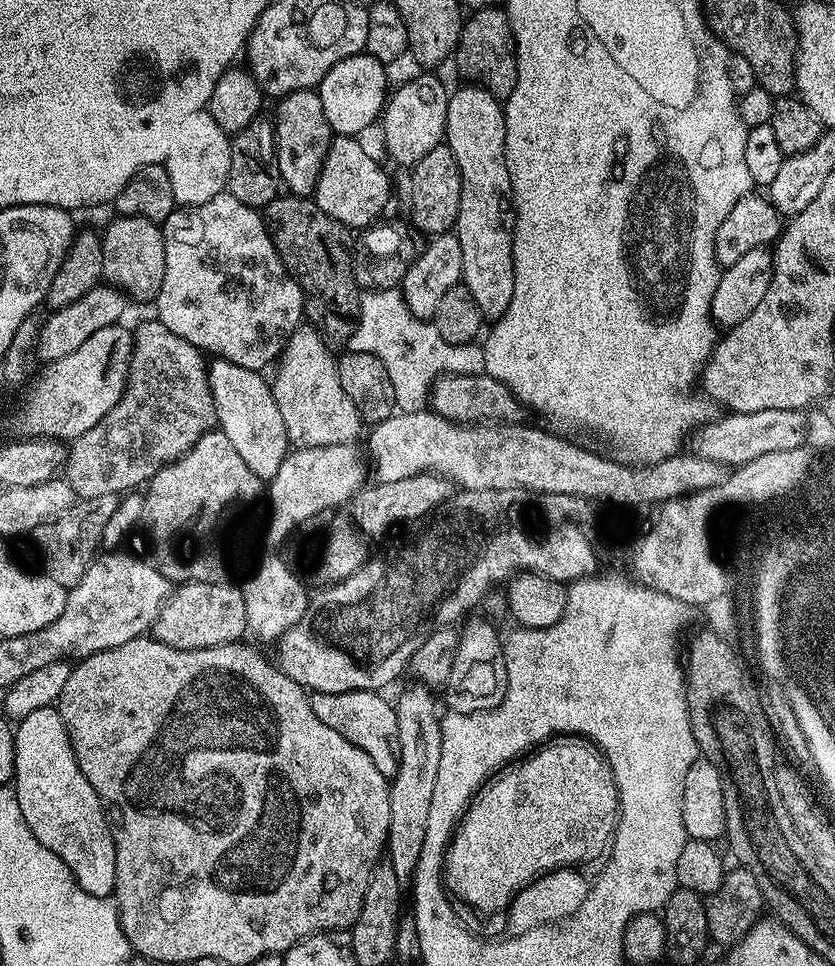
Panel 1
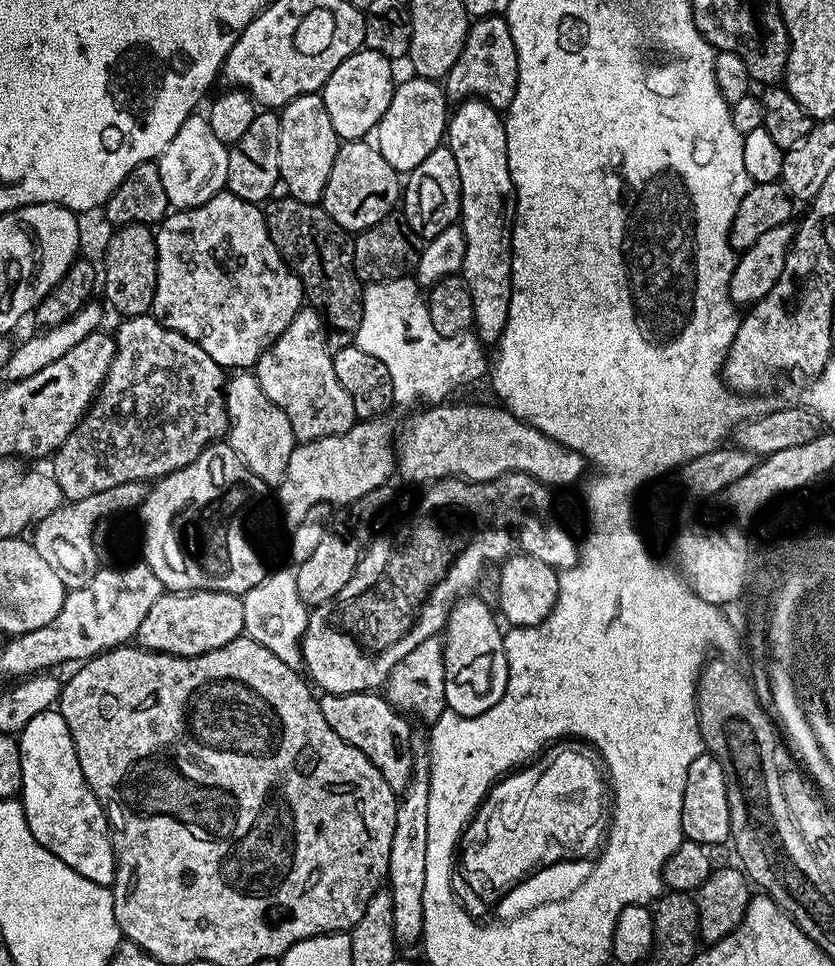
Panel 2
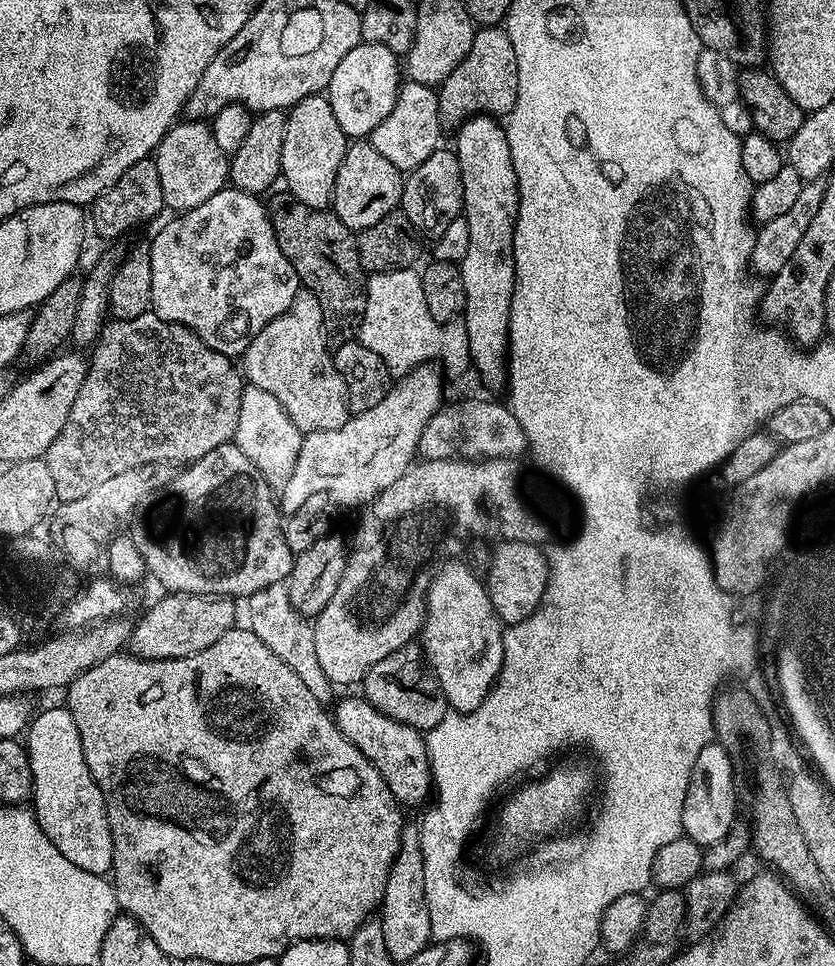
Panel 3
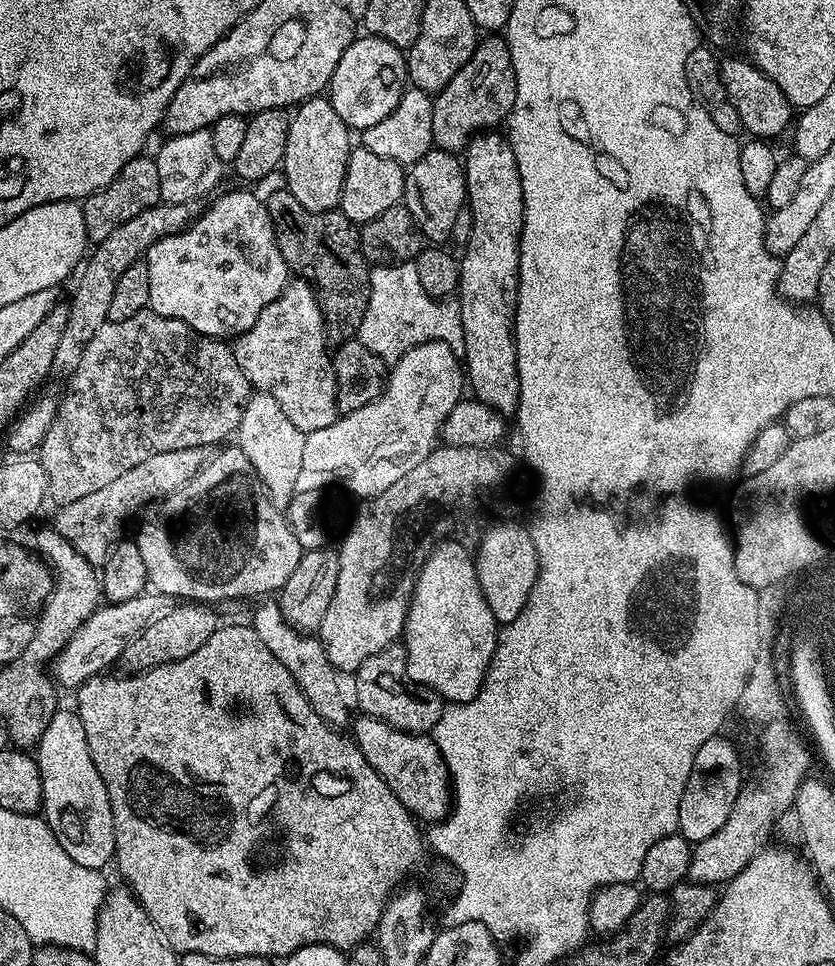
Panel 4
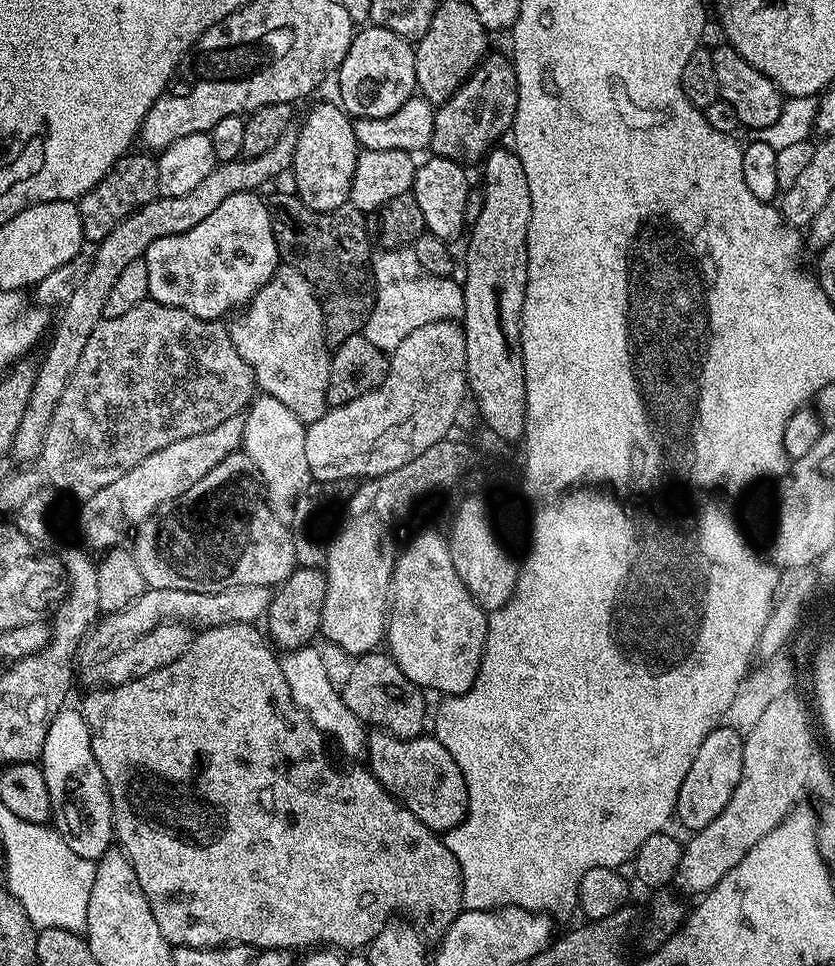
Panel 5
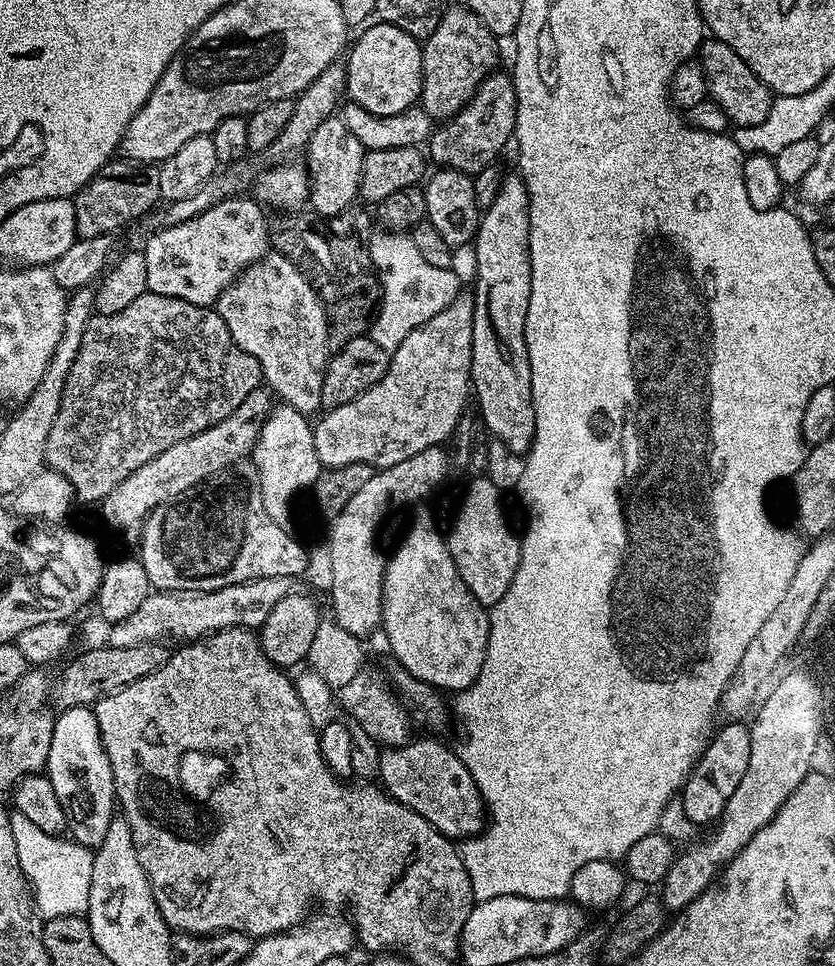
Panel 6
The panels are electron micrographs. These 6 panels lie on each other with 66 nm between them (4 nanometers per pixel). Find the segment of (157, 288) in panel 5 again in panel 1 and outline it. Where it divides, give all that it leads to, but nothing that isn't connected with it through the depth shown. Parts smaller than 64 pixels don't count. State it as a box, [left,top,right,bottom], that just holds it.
[154,190,305,372]

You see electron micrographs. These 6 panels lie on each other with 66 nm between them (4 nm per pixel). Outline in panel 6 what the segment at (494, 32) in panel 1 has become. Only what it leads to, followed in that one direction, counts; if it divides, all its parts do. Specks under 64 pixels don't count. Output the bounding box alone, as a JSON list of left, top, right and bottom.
[426,71,516,174]

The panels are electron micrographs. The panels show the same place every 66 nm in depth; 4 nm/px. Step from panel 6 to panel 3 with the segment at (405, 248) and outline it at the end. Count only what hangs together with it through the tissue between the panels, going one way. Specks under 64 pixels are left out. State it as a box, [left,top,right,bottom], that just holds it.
[358,267,472,377]

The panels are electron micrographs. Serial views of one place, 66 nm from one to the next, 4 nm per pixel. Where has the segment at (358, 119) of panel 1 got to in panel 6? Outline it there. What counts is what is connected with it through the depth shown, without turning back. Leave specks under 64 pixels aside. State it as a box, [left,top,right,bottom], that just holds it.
[346,22,424,116]

